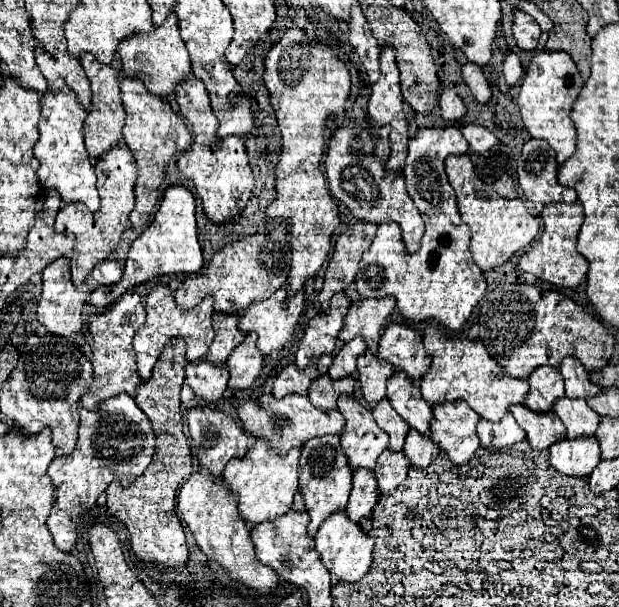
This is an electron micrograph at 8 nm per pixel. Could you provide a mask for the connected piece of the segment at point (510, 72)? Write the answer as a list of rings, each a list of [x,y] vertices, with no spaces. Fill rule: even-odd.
[[[508,53],[506,59],[504,59],[504,79],[508,85],[516,85],[524,75],[524,69],[522,69],[522,63],[518,59],[516,53]]]

